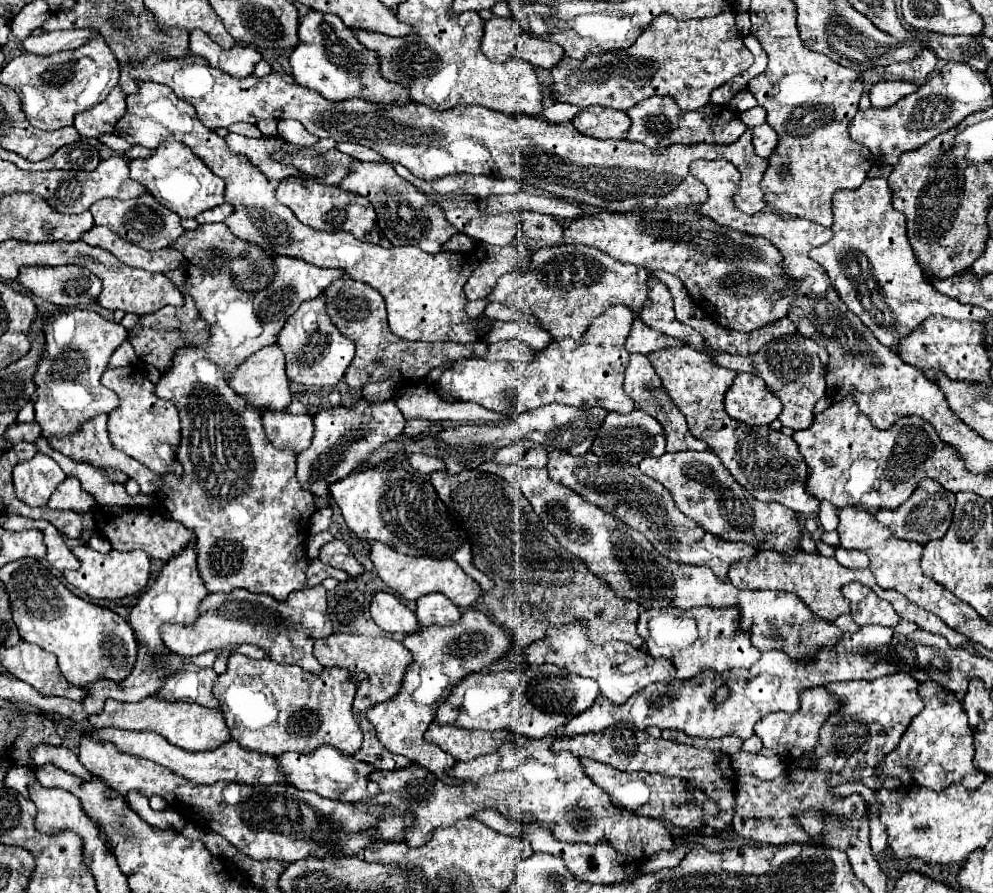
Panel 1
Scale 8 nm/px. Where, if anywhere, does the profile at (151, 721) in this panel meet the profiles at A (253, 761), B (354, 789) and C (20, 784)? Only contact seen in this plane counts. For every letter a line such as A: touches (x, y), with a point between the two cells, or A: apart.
A: touches (162, 736)
B: apart
C: apart

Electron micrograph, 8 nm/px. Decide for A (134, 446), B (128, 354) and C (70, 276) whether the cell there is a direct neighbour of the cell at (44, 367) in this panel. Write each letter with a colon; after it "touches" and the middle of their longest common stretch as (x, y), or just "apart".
A: touches (110, 390)
B: touches (114, 351)
C: touches (76, 307)

